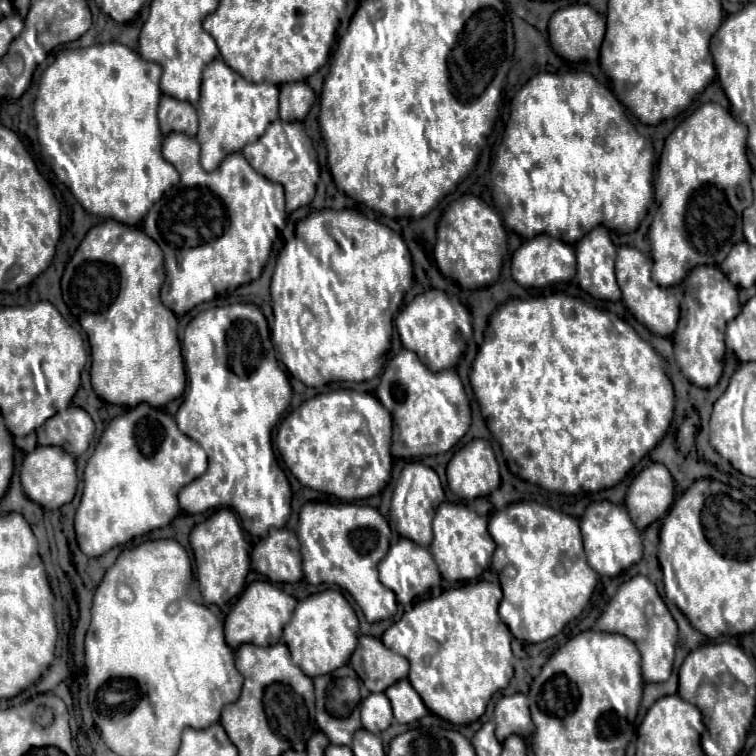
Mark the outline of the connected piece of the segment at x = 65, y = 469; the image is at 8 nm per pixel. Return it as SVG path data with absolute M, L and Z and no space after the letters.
M37 447L33 453L29 453L21 467L21 485L25 495L43 505L45 509L59 509L65 503L71 503L75 489L77 489L77 469L75 459L65 453L61 447Z

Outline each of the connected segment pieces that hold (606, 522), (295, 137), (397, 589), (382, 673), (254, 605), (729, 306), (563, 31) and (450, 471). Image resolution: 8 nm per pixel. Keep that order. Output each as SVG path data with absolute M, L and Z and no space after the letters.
M599 501L591 503L581 521L581 533L585 541L585 553L589 565L599 573L607 577L619 575L623 569L629 569L631 565L641 561L643 555L643 545L641 545L641 533L639 529L631 523L629 513L623 505L615 505L611 501Z
M273 121L261 139L243 147L243 155L249 161L249 165L257 169L257 173L261 173L273 183L283 185L287 199L287 213L293 213L295 209L311 203L319 181L319 165L316 152L302 122Z
M399 539L389 549L385 559L379 563L379 581L397 595L397 601L401 605L405 605L405 603L411 603L415 597L427 595L431 589L439 587L441 575L439 575L439 569L435 565L429 549L417 545L417 543L409 541L409 539Z
M359 635L351 667L371 693L385 691L409 673L409 661L405 661L405 657L393 653L377 637L369 635Z
M255 581L251 583L243 595L237 599L237 603L233 605L231 613L225 619L225 641L231 649L237 649L243 643L253 643L253 645L271 645L277 643L285 623L291 619L293 609L295 609L297 601L287 595L285 591L273 587L267 581Z
M699 265L685 279L685 299L679 327L673 335L675 361L681 373L697 387L715 387L723 373L725 325L741 311L737 287L721 273L719 267Z
M571 5L553 13L549 21L549 43L553 51L567 61L597 59L603 29L603 19L595 9L589 5Z
M473 439L461 447L447 465L447 481L449 489L461 499L491 495L501 483L491 443Z

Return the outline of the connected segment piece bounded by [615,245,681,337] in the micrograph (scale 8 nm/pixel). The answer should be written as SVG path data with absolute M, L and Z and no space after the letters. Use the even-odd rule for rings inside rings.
M619 247L617 251L617 283L623 291L623 303L625 307L635 315L639 323L643 323L651 333L661 337L671 337L677 321L679 321L679 303L681 303L681 291L679 289L663 289L651 279L651 261L635 247Z

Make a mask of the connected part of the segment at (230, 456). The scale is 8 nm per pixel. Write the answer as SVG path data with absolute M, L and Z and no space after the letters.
M235 303L235 305L223 305L223 307L211 307L207 311L201 311L193 317L193 321L187 325L185 329L184 337L181 343L182 356L184 359L187 382L189 389L185 393L185 401L181 403L177 415L175 415L175 421L177 421L177 427L187 435L191 437L193 441L197 441L205 451L207 451L207 461L209 461L209 467L207 471L197 477L195 481L191 481L189 485L185 485L185 489L179 491L179 505L185 513L203 513L207 509L213 509L213 507L229 507L237 513L243 529L255 537L265 537L269 533L271 527L285 527L287 525L287 519L291 515L291 487L289 487L289 481L287 481L287 475L285 471L279 467L277 459L275 459L275 453L273 453L273 443L271 443L271 431L273 427L277 425L279 417L285 413L285 409L289 407L291 403L291 383L289 383L289 377L285 375L285 371L281 369L277 357L275 357L275 349L273 349L273 343L271 343L271 337L269 337L269 325L267 325L267 319L265 315L259 311L257 305L253 303Z

